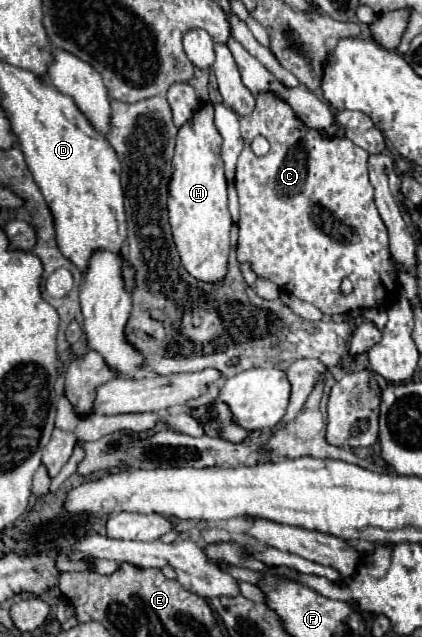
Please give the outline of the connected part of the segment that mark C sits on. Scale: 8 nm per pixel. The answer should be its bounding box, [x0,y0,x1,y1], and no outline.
[235,93,399,315]

